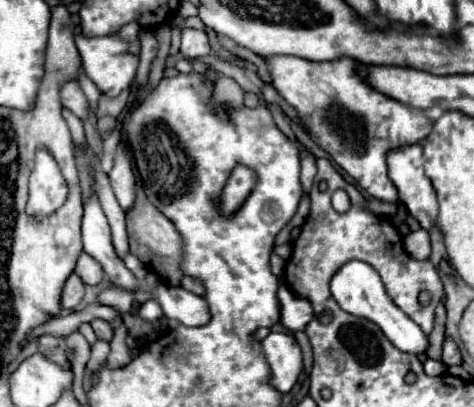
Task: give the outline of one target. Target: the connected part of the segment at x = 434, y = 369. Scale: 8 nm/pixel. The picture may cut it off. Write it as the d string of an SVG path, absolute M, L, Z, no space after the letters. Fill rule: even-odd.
M427 359L423 365L425 365L425 373L427 373L427 375L431 375L431 377L443 375L443 373L447 371L445 363L441 363L441 361L435 361L435 359Z

